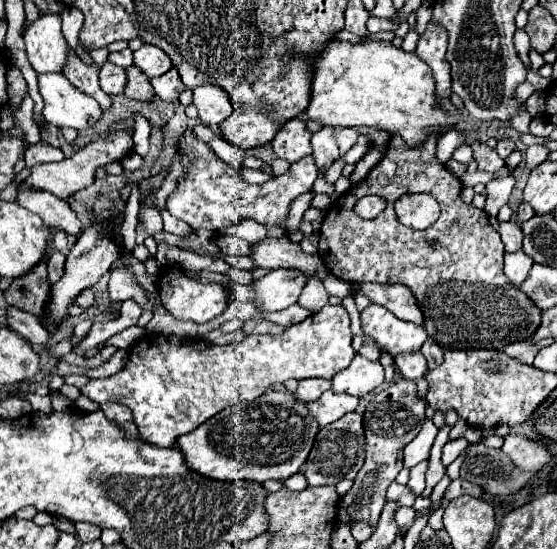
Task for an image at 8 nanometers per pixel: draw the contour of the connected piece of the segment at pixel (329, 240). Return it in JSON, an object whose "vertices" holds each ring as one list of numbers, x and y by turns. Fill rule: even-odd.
{"vertices":[[431,132,427,140,419,142,417,146,409,146,401,136,391,136,385,156,371,170,371,174,359,186,349,188,331,204,319,232,321,234,319,256,333,276,349,284,361,284,361,282,405,284,413,292,417,306,423,312,423,326,429,338,433,338,443,350,473,350,473,348,499,350,511,342,527,340,539,326,541,312,535,310,535,306,531,306,531,300,525,294,521,294,515,286,507,282,507,276,503,274,505,252,499,232,491,228,489,216,483,210,465,204,461,200,459,178,453,172,449,172,445,164,437,162,435,136,437,134],[407,192,429,192,437,198,441,206,441,216,427,230,411,230,399,224,397,214,393,210,393,202],[367,194,381,196,387,202,387,208,373,220,359,218,353,212,357,200]]}

